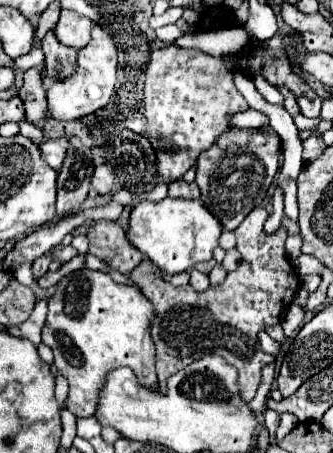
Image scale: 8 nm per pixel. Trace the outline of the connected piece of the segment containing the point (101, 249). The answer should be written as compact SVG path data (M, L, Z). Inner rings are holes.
M99 220L87 230L89 238L89 252L95 254L99 260L107 262L111 268L119 270L121 274L129 274L137 268L143 260L141 252L131 248L123 228L117 222Z

